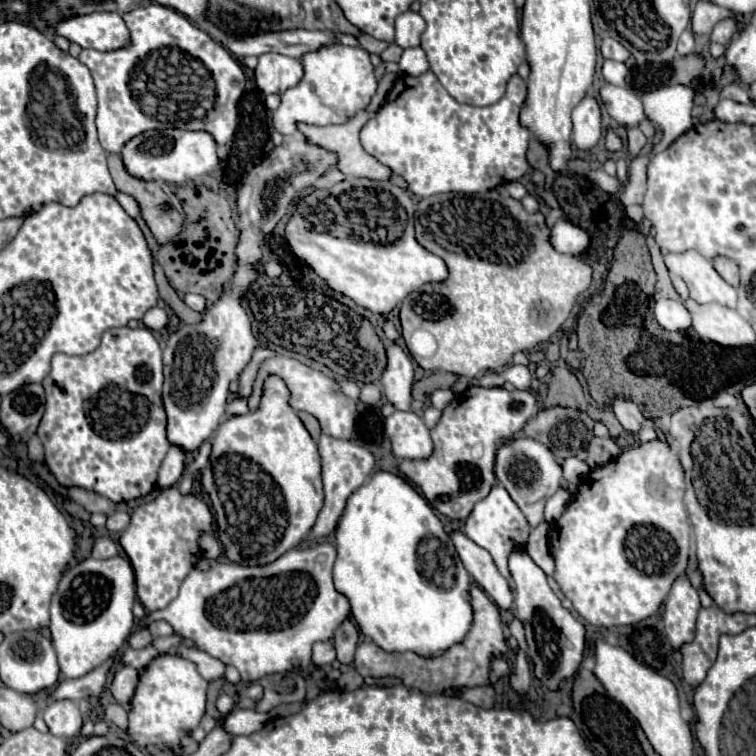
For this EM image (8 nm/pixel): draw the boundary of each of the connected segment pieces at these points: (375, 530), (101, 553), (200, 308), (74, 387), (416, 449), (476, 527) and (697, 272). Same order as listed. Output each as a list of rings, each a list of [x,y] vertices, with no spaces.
[[[375,472],[367,480],[367,484],[363,484],[359,490],[355,490],[351,494],[351,498],[347,500],[345,512],[339,518],[339,524],[337,524],[337,530],[335,530],[335,538],[337,538],[337,562],[335,562],[335,568],[333,568],[335,588],[349,600],[349,604],[351,604],[351,616],[357,622],[359,630],[367,638],[371,638],[379,648],[383,648],[387,652],[415,652],[421,658],[435,658],[439,654],[445,654],[451,646],[459,644],[467,636],[467,630],[471,628],[471,622],[473,622],[471,594],[469,594],[471,576],[465,570],[465,566],[461,564],[461,560],[459,560],[459,556],[455,552],[455,546],[453,546],[449,534],[443,530],[441,520],[433,514],[433,510],[427,504],[427,500],[419,492],[415,492],[415,488],[405,478],[401,478],[399,474],[391,474],[391,472]]]
[[[99,538],[99,540],[95,540],[95,546],[93,546],[93,556],[95,558],[105,560],[105,558],[113,558],[117,554],[119,554],[117,544],[111,538]]]
[[[185,294],[185,304],[197,312],[205,312],[207,310],[207,300],[201,294]]]
[[[111,328],[97,350],[85,356],[55,354],[51,372],[43,380],[45,414],[37,436],[45,446],[45,464],[63,486],[79,486],[107,496],[113,502],[129,502],[147,496],[157,482],[157,470],[169,450],[167,418],[161,402],[163,362],[159,342],[147,328]]]
[[[393,412],[385,420],[385,432],[391,438],[393,452],[407,460],[427,460],[433,452],[429,428],[415,412]]]
[[[495,484],[491,488],[491,494],[487,494],[487,498],[479,500],[471,514],[467,516],[465,520],[465,534],[477,542],[479,546],[483,546],[495,560],[499,572],[511,580],[511,574],[507,570],[507,558],[511,554],[511,550],[517,550],[517,548],[523,548],[527,544],[527,538],[529,538],[529,532],[531,532],[531,526],[527,524],[523,512],[519,510],[519,506],[511,500],[511,496],[507,494],[507,490],[499,484]]]
[[[695,250],[665,254],[663,260],[669,274],[673,272],[675,276],[681,276],[685,280],[693,300],[701,304],[719,302],[729,308],[737,306],[737,290],[717,274],[711,260],[695,254]]]

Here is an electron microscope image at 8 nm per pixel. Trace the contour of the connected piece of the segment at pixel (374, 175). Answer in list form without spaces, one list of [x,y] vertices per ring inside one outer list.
[[[359,110],[359,114],[355,114],[355,118],[349,118],[345,124],[337,124],[337,126],[307,126],[303,122],[299,122],[299,132],[305,136],[307,142],[315,144],[315,146],[323,146],[325,150],[331,150],[337,156],[337,168],[345,174],[345,176],[361,176],[361,178],[369,178],[369,180],[389,180],[391,170],[387,166],[383,166],[381,162],[377,162],[373,156],[369,156],[361,142],[359,142],[359,130],[363,128],[363,124],[369,120],[369,112]]]

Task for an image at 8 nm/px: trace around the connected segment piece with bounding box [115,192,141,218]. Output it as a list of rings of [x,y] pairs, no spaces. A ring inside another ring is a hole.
[[[117,192],[115,198],[119,200],[119,204],[123,206],[123,210],[131,216],[131,218],[137,218],[141,216],[141,210],[139,210],[139,204],[135,202],[135,198],[131,198],[129,194],[123,194],[123,192]]]

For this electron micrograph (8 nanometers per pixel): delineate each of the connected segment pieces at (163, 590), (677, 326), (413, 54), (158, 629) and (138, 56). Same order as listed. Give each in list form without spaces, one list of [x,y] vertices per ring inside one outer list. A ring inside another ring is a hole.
[[[176,485],[161,490],[155,500],[131,512],[131,522],[123,530],[119,544],[131,560],[137,596],[145,610],[161,610],[177,596],[183,578],[199,560],[199,538],[203,534],[215,534],[211,508],[193,492],[181,494]]]
[[[657,300],[655,318],[665,330],[687,330],[691,328],[691,314],[679,300]]]
[[[421,46],[411,48],[411,50],[403,50],[403,56],[399,60],[399,68],[403,74],[409,74],[409,76],[419,76],[419,74],[427,72],[429,62],[425,56],[425,50]]]
[[[163,620],[149,622],[149,624],[147,624],[147,630],[151,632],[151,636],[153,636],[153,638],[159,638],[159,636],[171,636],[171,634],[173,634],[171,626],[169,626],[167,622],[163,622]]]
[[[143,4],[123,14],[123,20],[129,28],[129,46],[111,52],[83,50],[79,54],[79,60],[91,70],[97,88],[101,146],[107,152],[119,152],[127,140],[145,130],[187,130],[185,124],[191,120],[191,130],[209,132],[217,146],[230,142],[236,134],[238,102],[246,84],[239,62],[207,32],[193,26],[187,16],[167,6]]]

